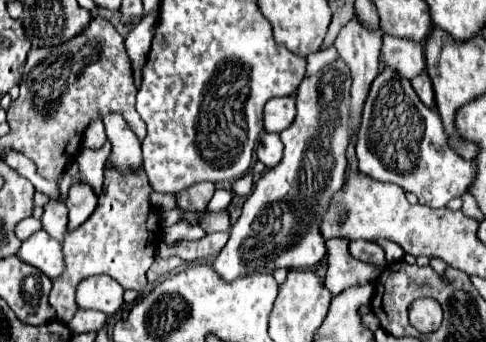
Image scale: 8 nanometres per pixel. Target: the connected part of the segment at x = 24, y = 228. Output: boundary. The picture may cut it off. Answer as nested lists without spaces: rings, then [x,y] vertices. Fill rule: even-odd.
[[[28,217],[28,219],[24,219],[24,221],[18,223],[16,233],[18,233],[18,237],[20,237],[22,241],[26,241],[32,233],[36,233],[36,231],[40,231],[40,229],[42,229],[42,221],[40,221],[40,219],[34,219],[34,217]]]

